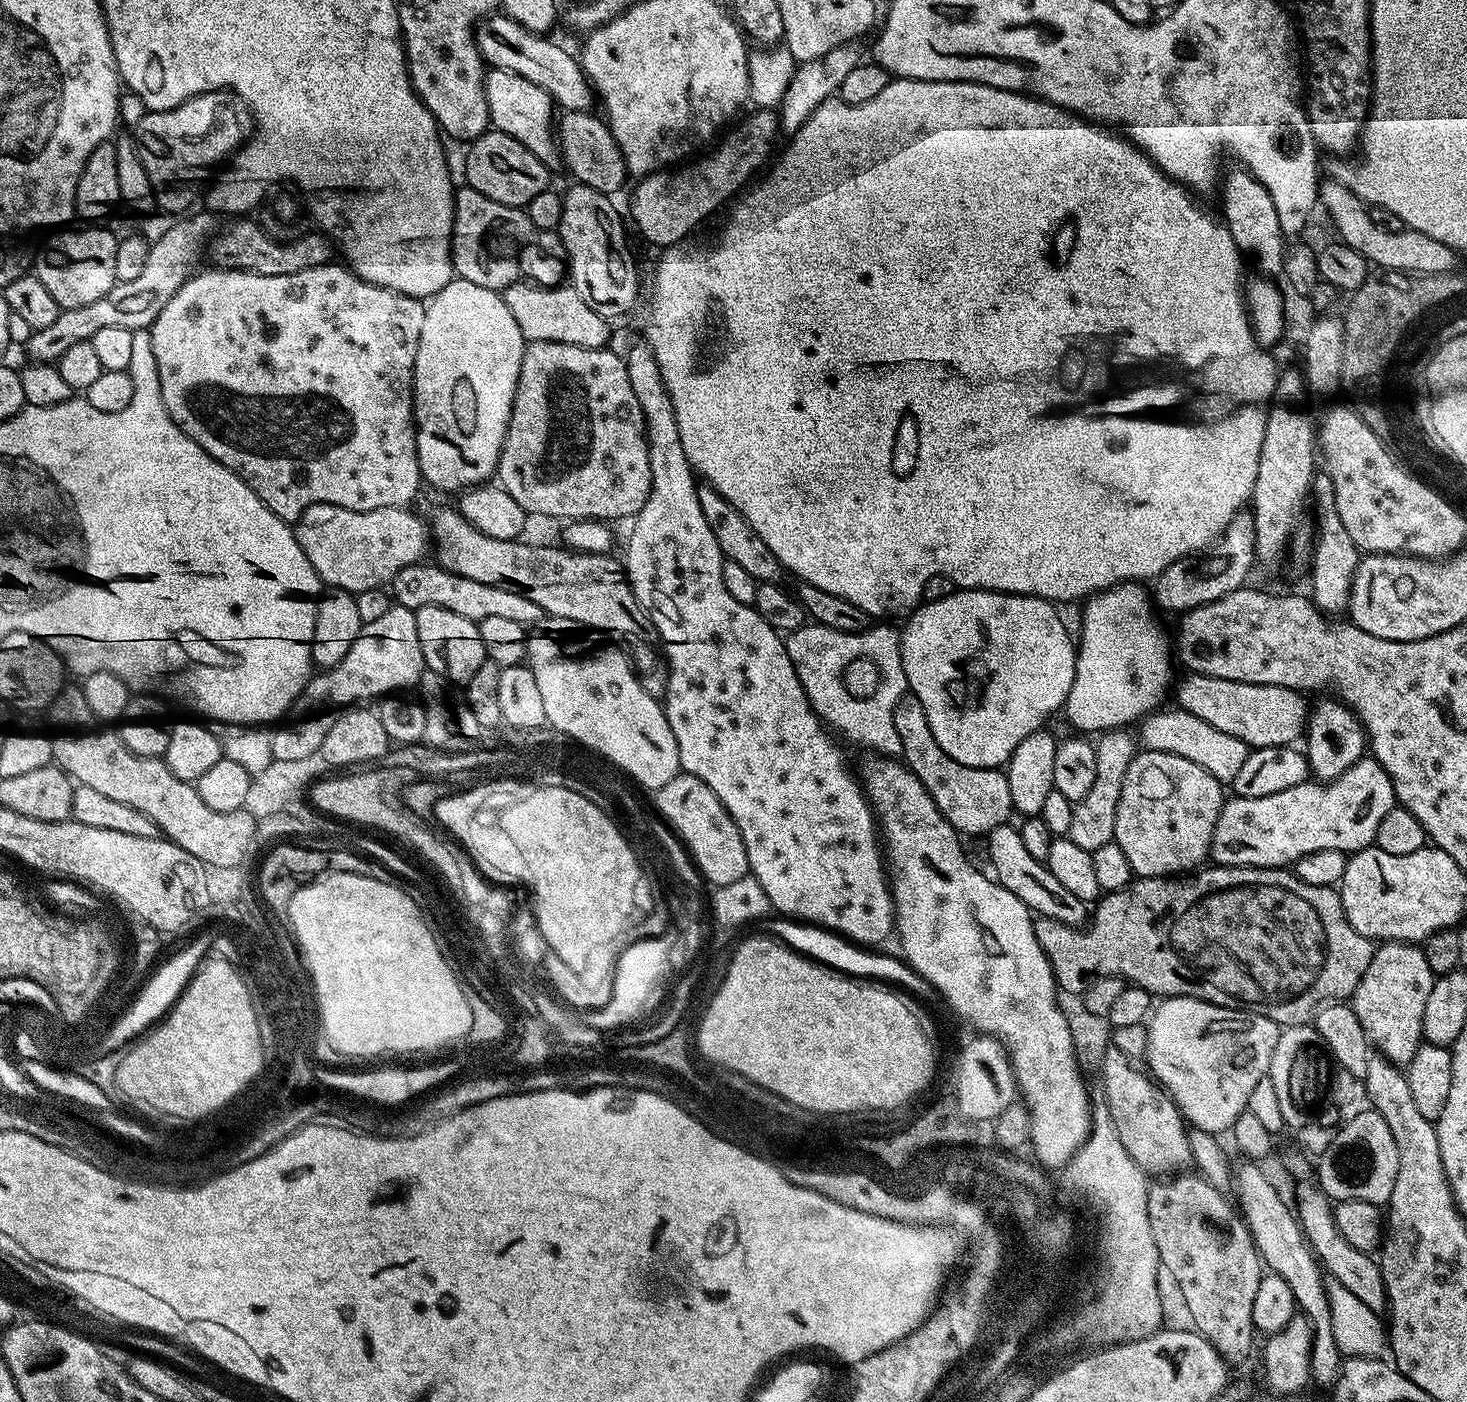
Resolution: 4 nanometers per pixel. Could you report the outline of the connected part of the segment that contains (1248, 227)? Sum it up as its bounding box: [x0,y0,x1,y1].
[1218,167,1286,278]

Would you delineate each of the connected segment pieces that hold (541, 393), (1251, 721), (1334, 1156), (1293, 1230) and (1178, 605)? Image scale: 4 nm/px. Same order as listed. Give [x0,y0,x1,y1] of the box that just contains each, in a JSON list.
[[495,340,652,522],[1174,672,1310,749],[1318,1110,1398,1205],[1234,1162,1342,1385],[1150,510,1256,614]]

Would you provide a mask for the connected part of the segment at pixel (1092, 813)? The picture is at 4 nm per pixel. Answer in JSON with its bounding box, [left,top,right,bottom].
[1067,728,1138,853]

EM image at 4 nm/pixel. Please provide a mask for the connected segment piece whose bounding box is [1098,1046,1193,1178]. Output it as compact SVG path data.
M1113 1046L1102 1055L1098 1073L1104 1090L1102 1102L1110 1110L1110 1122L1126 1154L1138 1162L1145 1176L1167 1178L1187 1173L1193 1161L1189 1129L1180 1107L1143 1067L1140 1069L1136 1064L1133 1057Z

